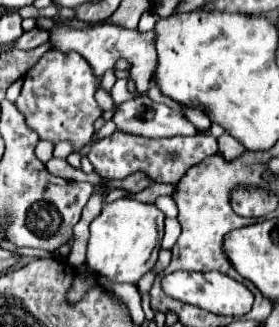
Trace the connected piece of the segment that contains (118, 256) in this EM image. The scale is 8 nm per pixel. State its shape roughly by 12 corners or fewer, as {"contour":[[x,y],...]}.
{"contour":[[135,199],[105,203],[91,221],[87,263],[137,283],[165,215]]}

